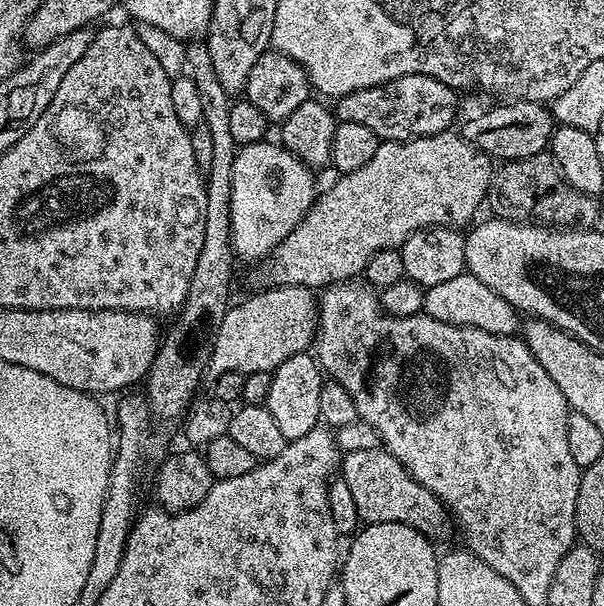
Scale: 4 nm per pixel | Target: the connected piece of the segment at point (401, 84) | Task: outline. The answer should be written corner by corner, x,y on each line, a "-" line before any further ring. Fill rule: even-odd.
405,75
396,77
384,85
372,85
356,89
347,95
337,96
332,110
341,122
365,125
376,133
379,141
407,143
409,139
419,139
451,130
455,125
454,114
458,111
455,88
436,81
427,75

